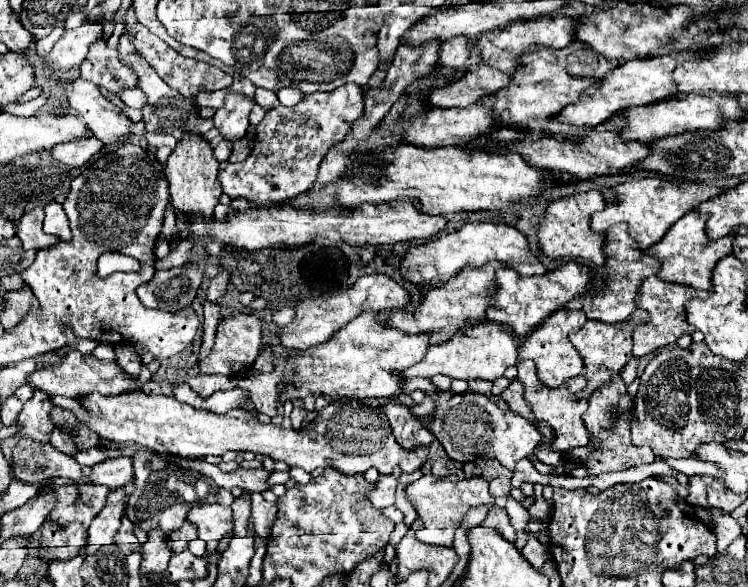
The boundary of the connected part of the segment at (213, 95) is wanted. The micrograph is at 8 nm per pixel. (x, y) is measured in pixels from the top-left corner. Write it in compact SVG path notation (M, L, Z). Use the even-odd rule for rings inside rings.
M216 90L216 92L198 92L196 94L196 104L198 106L210 106L214 110L218 110L222 106L222 98L224 98L226 90Z

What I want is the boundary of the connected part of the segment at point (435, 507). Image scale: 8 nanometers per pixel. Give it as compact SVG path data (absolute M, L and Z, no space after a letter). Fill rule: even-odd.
M424 474L420 480L408 484L404 492L424 524L424 528L416 532L416 538L422 540L424 544L436 546L452 546L454 532L470 506L478 504L488 504L490 508L494 506L494 498L488 492L488 482L484 478L458 478L458 476L434 478L432 474Z

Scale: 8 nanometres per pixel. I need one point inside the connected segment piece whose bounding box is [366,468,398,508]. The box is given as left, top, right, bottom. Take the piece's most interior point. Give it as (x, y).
(382, 495)

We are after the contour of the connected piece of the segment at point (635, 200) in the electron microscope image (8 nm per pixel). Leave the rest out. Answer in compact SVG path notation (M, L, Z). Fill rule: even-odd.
M642 178L642 180L628 180L624 184L618 184L614 188L602 190L604 194L604 210L594 212L590 216L590 228L596 232L604 232L604 226L626 222L628 234L632 240L636 240L640 250L646 250L650 244L656 244L670 224L680 220L686 212L690 212L694 206L702 204L704 200L718 196L722 190L716 186L706 184L694 184L694 182L682 182L682 180L662 180L662 178Z

